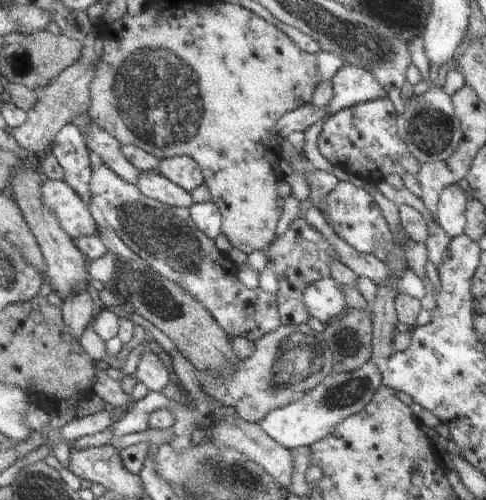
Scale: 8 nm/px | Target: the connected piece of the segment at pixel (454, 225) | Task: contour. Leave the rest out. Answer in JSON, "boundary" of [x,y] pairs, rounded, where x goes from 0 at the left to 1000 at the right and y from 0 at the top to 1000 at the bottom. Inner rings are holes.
{"boundary":[[[930,368],[905,390],[901,436],[905,452],[928,478],[955,468],[959,460],[963,400],[955,386],[959,382],[955,384],[940,368]]]}

